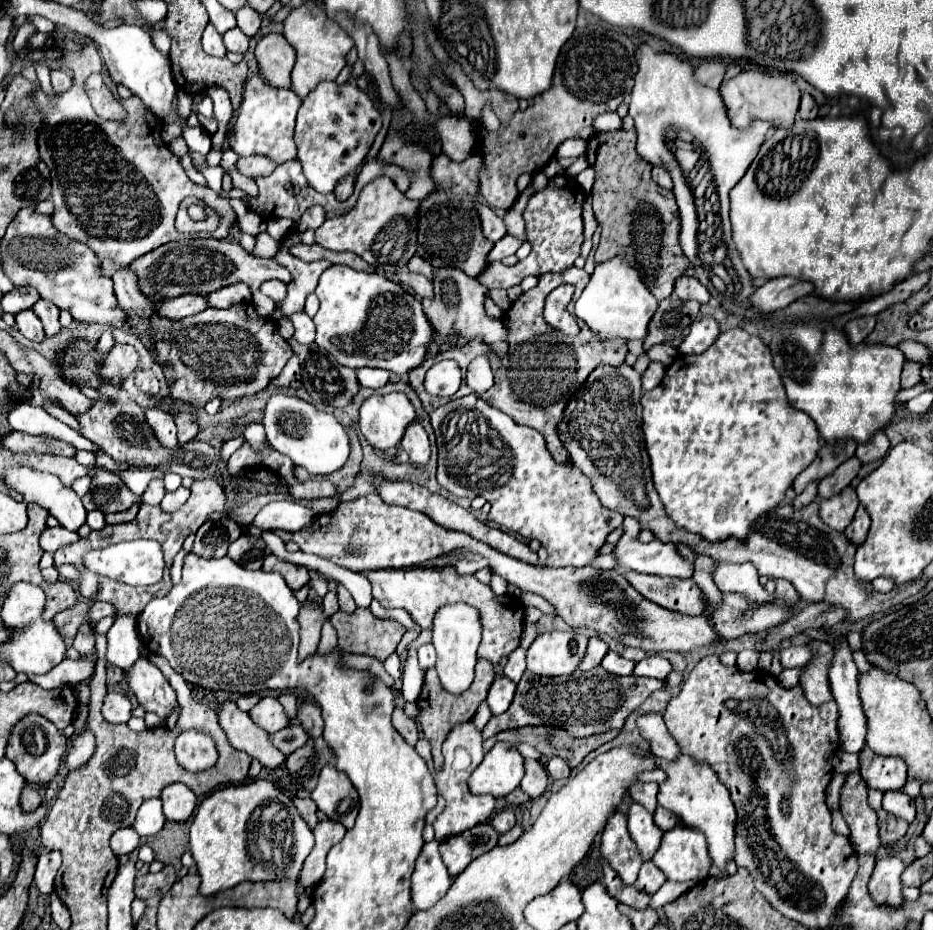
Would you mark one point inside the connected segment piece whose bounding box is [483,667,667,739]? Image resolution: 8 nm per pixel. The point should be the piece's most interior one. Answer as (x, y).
(585, 703)

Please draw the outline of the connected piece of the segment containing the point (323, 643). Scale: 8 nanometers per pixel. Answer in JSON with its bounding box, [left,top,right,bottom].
[317,619,338,655]

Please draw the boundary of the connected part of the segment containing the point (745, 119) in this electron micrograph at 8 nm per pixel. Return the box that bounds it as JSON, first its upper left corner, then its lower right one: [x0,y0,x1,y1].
[721,67,801,127]

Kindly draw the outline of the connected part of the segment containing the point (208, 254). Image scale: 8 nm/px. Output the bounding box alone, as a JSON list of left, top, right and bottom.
[133,239,291,317]

